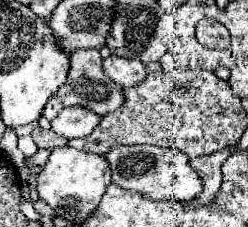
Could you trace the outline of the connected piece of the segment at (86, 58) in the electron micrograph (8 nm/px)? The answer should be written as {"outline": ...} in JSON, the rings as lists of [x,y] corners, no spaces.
{"outline":[[[75,50],[71,54],[71,70],[67,82],[63,84],[63,88],[59,88],[59,92],[55,92],[55,96],[51,96],[51,100],[47,102],[47,114],[43,116],[47,116],[47,120],[53,120],[63,106],[85,106],[99,116],[107,116],[107,112],[115,112],[123,106],[123,88],[109,76],[105,76],[99,50]]]}

